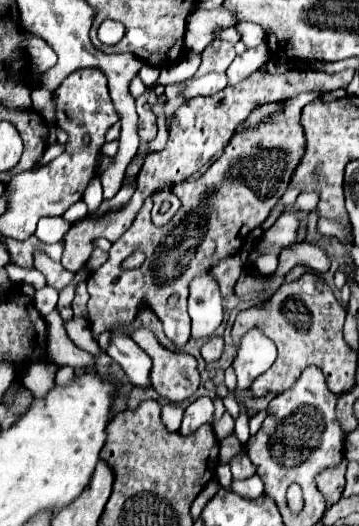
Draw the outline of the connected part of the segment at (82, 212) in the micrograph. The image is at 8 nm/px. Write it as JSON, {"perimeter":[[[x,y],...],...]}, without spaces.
{"perimeter":[[[83,200],[77,202],[77,204],[73,204],[65,214],[63,214],[63,218],[65,220],[69,220],[69,222],[77,222],[77,220],[82,220],[88,214],[87,205]]]}

